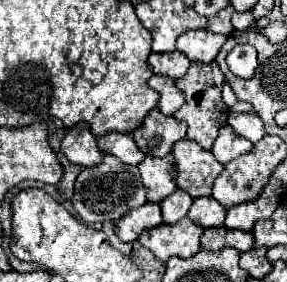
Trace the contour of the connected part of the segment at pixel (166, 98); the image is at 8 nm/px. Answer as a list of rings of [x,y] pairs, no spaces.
[[[152,75],[148,85],[152,89],[156,89],[160,93],[160,101],[158,107],[164,115],[174,115],[182,105],[184,105],[184,93],[180,93],[180,89],[176,87],[172,77],[164,77],[164,75]]]

